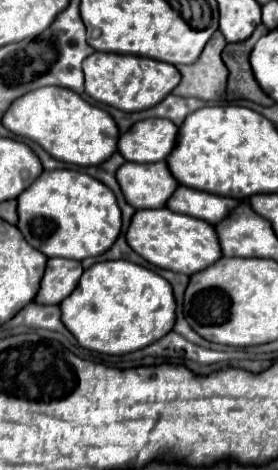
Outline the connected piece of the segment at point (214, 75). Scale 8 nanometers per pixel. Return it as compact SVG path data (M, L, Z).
M216 31L196 63L180 65L182 81L172 93L180 97L196 97L204 101L224 101L226 79L228 79L228 69L222 61L224 47L226 47L226 39L220 31Z

